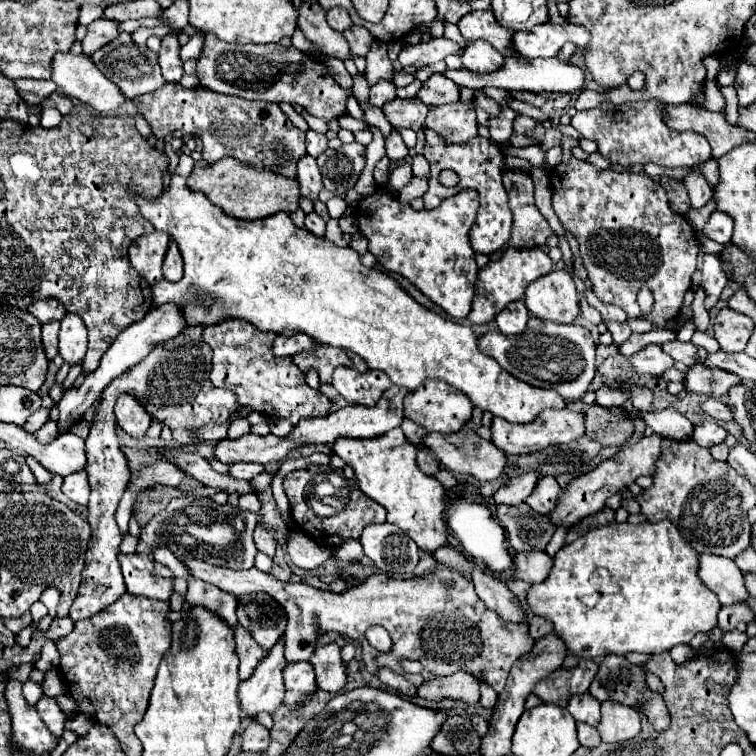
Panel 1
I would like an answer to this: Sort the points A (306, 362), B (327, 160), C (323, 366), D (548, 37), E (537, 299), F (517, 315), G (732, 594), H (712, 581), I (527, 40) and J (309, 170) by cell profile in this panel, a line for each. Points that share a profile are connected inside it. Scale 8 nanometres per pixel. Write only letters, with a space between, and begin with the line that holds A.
A C
B
D I
E
F
G H
J

